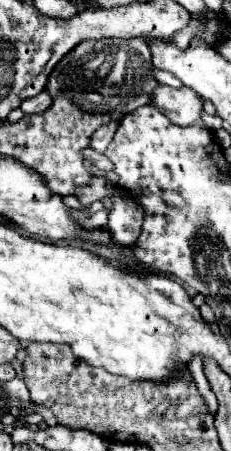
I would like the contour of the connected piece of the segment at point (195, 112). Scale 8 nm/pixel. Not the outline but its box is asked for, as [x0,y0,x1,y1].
[151,84,203,126]

